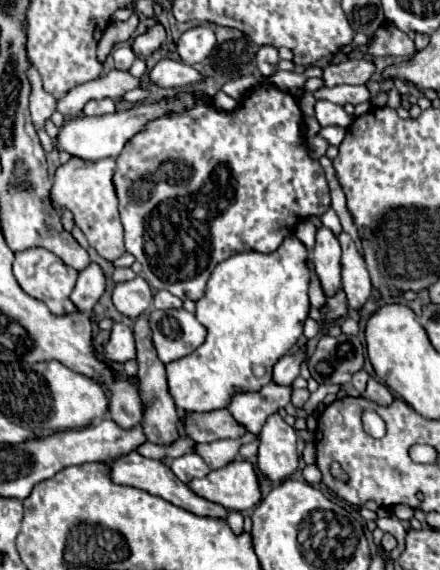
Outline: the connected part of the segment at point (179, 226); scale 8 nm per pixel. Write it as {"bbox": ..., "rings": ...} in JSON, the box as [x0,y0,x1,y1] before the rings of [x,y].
{"bbox":[114,84,330,300],"rings":[[[262,84],[256,86],[252,90],[252,94],[248,98],[242,100],[242,104],[238,106],[236,112],[220,112],[216,110],[210,102],[206,102],[200,94],[196,94],[196,102],[192,108],[186,108],[186,112],[168,112],[160,118],[150,120],[136,136],[132,136],[124,150],[118,156],[118,166],[116,166],[116,174],[114,174],[114,186],[116,186],[116,194],[118,194],[118,210],[120,210],[120,220],[124,226],[124,242],[126,242],[126,250],[142,264],[142,276],[144,280],[154,288],[154,290],[168,290],[174,296],[178,296],[180,300],[200,300],[206,288],[206,282],[212,274],[212,270],[228,260],[230,256],[238,254],[238,252],[262,252],[262,254],[270,254],[274,252],[286,236],[290,236],[296,228],[296,224],[308,216],[322,216],[328,208],[330,208],[330,192],[328,192],[328,184],[324,178],[324,170],[322,166],[312,160],[308,156],[308,146],[302,134],[302,110],[296,102],[296,98],[290,92],[282,92],[272,84]]]}

